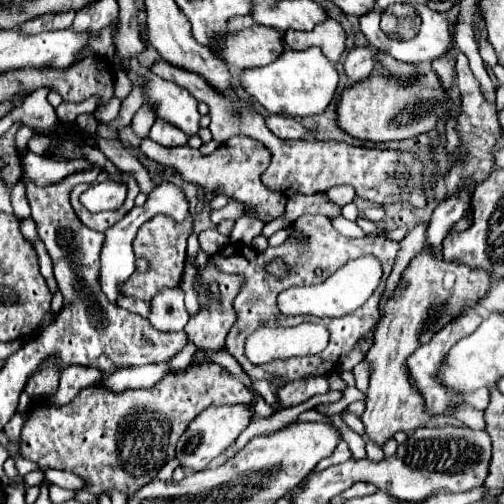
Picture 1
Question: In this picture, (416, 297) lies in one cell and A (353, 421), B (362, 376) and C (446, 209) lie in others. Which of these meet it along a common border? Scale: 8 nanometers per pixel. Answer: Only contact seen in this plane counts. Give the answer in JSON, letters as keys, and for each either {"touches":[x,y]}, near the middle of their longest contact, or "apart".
{"A":{"touches":[362,424]},"B":{"touches":[370,374]},"C":{"touches":[432,250]}}

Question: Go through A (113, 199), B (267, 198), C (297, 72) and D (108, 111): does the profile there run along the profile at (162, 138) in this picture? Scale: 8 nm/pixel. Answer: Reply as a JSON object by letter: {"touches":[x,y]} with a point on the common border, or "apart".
{"A":"apart","B":{"touches":[165,146]},"C":"apart","D":"apart"}

